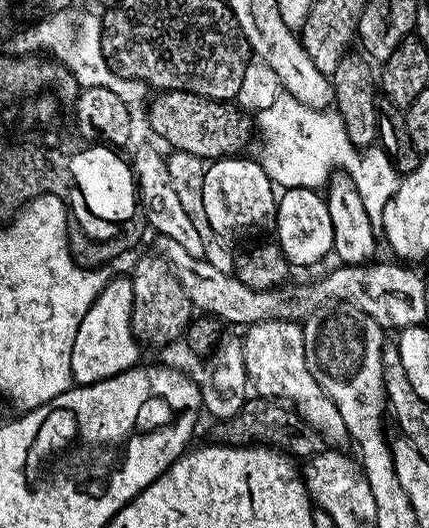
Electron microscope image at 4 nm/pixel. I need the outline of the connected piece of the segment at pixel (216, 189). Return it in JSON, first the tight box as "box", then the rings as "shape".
{"box":[204,158,276,237],"shape":[[[227,158],[213,161],[204,174],[204,211],[208,214],[211,228],[218,237],[234,236],[237,232],[250,232],[253,228],[262,228],[266,219],[276,212],[276,185],[268,178],[257,159]]]}

